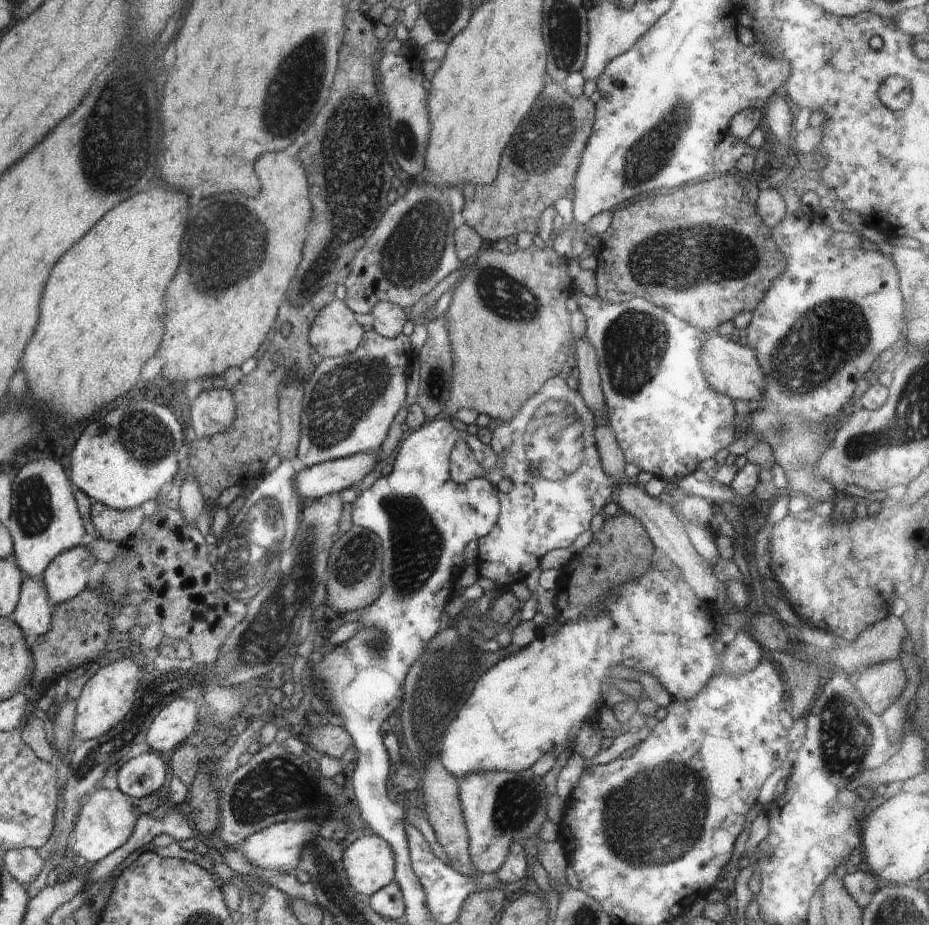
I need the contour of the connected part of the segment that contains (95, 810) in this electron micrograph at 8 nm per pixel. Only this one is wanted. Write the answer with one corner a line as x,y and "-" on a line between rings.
96,789
81,806
69,843
75,855
82,856
92,866
114,850
119,849
132,836
136,812
128,802
128,795
120,789

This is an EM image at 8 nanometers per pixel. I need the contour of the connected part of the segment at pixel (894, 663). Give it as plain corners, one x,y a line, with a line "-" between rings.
899,658
866,668
862,666
856,674
856,688
876,714
882,714
900,698
900,694
906,690
906,681

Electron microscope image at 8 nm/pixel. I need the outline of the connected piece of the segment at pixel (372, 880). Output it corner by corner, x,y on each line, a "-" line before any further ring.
376,834
363,835
343,850
343,867
352,888
366,896
395,880
392,847

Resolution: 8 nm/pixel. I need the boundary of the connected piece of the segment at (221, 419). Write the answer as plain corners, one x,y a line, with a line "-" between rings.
226,387
205,389
190,401
190,436
208,438
228,428
236,418
236,403

